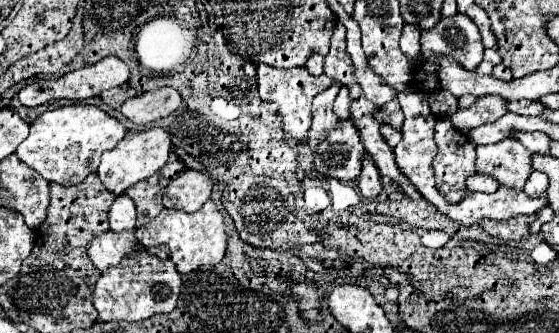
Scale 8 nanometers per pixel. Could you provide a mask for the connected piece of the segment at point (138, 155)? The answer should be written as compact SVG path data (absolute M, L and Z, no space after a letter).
M150 128L150 130L142 130L142 132L128 132L114 150L108 150L102 154L102 162L96 170L96 174L100 176L102 184L114 192L114 194L122 194L126 188L130 188L132 184L150 178L152 174L156 174L170 156L170 136L164 128Z

